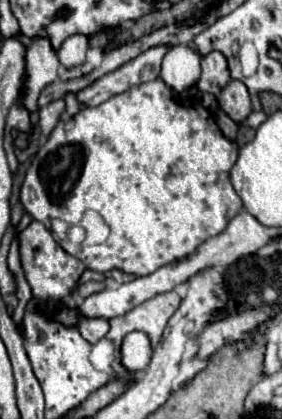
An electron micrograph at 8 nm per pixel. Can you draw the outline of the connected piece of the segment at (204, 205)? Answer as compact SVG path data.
M161 78L153 80L153 82L147 82L147 84L139 84L123 94L117 94L113 98L109 98L107 102L95 106L95 108L83 108L79 114L75 114L73 118L65 116L59 120L59 126L53 128L53 132L49 134L47 142L37 150L35 158L31 160L31 166L27 168L27 174L25 174L25 180L21 184L21 192L19 192L19 200L25 208L25 212L33 218L33 220L39 220L43 222L45 226L49 226L49 220L51 218L61 218L69 224L79 224L81 216L85 210L95 210L103 216L103 220L109 224L111 228L111 234L109 238L101 244L101 254L91 254L91 258L79 258L79 260L87 260L87 262L97 262L99 264L95 268L91 268L91 264L87 264L89 270L93 272L107 272L107 270L123 270L123 272L129 272L133 276L147 276L151 272L155 272L157 268L165 266L165 264L171 264L175 260L181 260L185 256L189 256L203 240L211 238L211 236L217 236L219 232L223 232L229 224L231 218L235 218L241 208L243 208L243 202L241 198L237 196L237 192L233 190L231 186L231 180L229 180L229 170L233 168L235 160L237 160L237 154L239 154L239 146L235 140L229 140L227 136L223 136L223 132L219 130L213 114L203 106L203 104L193 104L193 100L185 100L185 98L179 98L177 94L173 94L165 82Z

